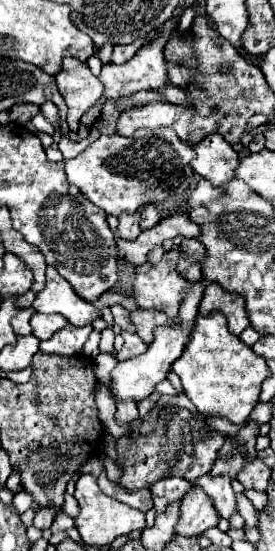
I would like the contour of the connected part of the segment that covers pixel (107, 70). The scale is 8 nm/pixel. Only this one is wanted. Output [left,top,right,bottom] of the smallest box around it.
[101,18,179,100]

